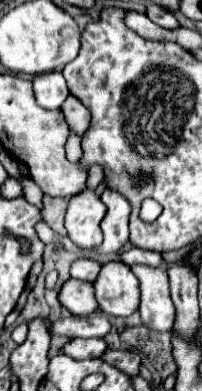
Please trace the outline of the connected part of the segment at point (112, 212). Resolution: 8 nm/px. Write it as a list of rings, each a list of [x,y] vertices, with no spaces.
[[[109,189],[103,191],[101,195],[101,201],[105,203],[107,207],[107,213],[101,221],[101,231],[103,231],[103,243],[97,245],[95,249],[81,249],[77,245],[73,245],[71,241],[65,241],[67,249],[77,253],[77,255],[83,255],[87,251],[95,253],[95,255],[109,255],[109,253],[117,253],[127,241],[129,241],[129,203],[119,195],[119,193],[113,193]]]

